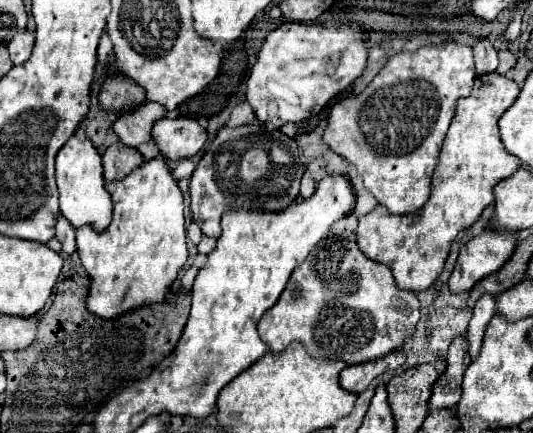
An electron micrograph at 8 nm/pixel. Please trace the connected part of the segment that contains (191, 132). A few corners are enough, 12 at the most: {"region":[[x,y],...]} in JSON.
{"region":[[162,118],[152,138],[170,160],[194,156],[206,130],[194,118]]}

